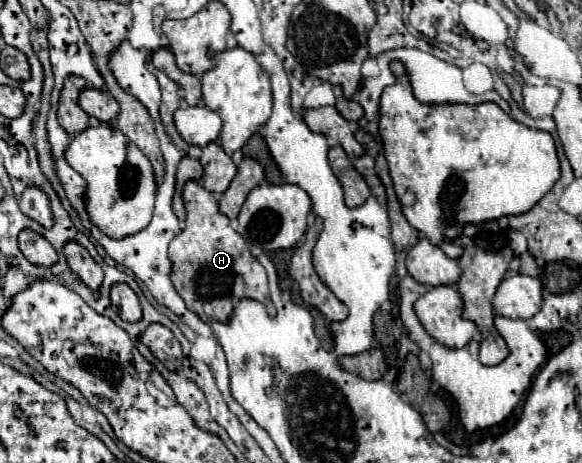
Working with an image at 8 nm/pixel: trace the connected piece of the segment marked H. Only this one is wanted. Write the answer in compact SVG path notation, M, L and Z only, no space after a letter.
M189 181L183 189L183 201L187 209L185 229L169 243L169 259L173 263L171 281L201 321L227 323L243 299L255 299L267 307L269 317L275 317L271 305L267 305L269 289L263 265L249 253L249 245L237 235L235 225L219 213L219 205L213 193L205 191L197 181Z

